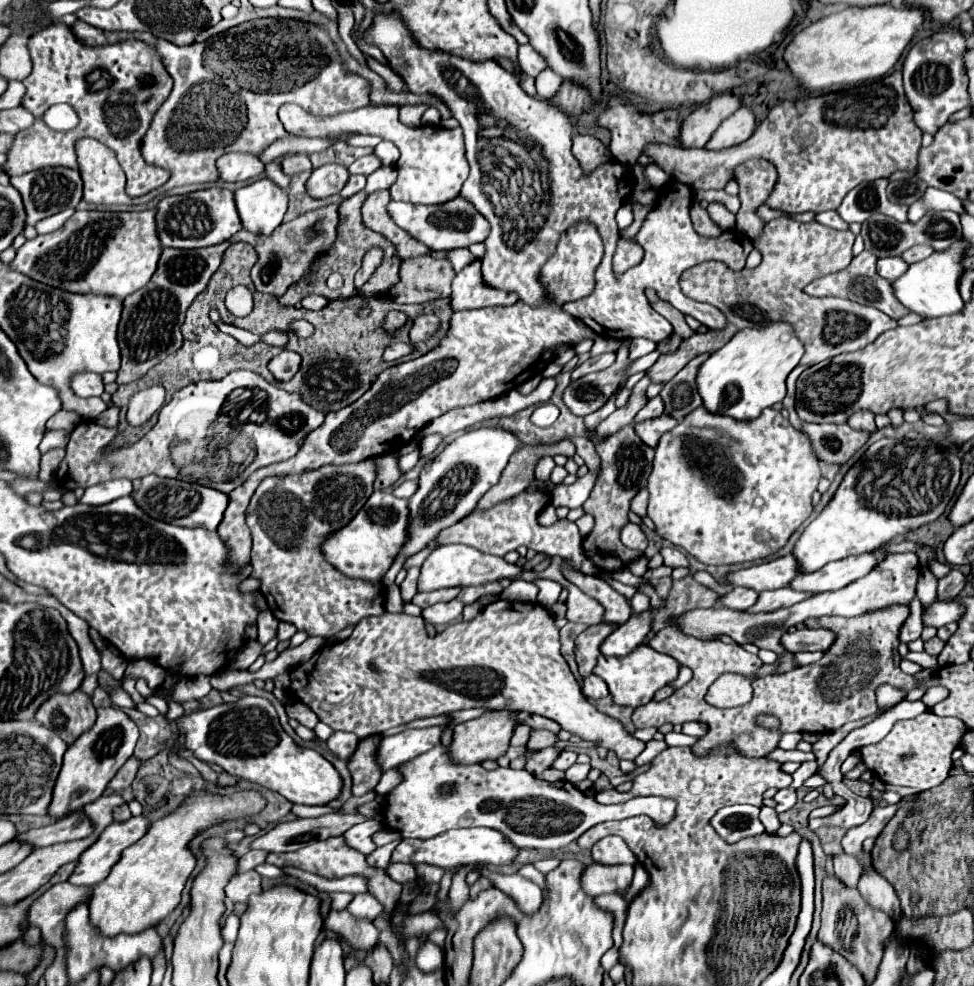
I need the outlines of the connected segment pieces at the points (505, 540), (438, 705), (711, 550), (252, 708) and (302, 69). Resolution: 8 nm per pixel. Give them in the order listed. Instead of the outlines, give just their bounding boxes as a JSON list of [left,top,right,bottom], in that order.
[[436,490,584,570],[290,600,644,760],[648,406,820,564],[176,696,342,804],[72,18,370,202]]

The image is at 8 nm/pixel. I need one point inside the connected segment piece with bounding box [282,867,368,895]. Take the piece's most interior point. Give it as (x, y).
(356, 884)

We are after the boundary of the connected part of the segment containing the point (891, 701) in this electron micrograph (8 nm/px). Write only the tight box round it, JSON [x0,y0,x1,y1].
[878,686,904,708]

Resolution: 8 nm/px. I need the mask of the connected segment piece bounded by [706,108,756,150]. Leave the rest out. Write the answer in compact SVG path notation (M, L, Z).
M740 108L718 126L718 130L706 142L706 148L708 150L724 150L724 148L742 144L744 140L748 140L752 136L754 128L756 128L754 114L748 108Z

